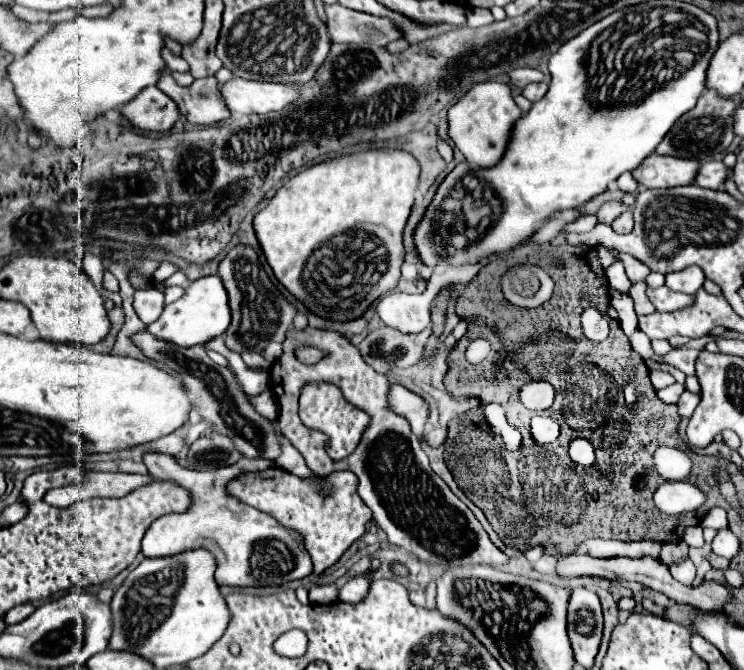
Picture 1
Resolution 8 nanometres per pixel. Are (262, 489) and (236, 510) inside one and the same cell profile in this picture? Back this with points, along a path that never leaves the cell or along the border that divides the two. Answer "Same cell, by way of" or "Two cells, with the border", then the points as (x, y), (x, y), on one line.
Two cells, with the border (229, 491), (229, 494), (236, 496), (239, 500), (241, 500), (241, 502), (244, 502), (245, 504), (252, 506), (254, 509), (263, 511), (265, 513)

